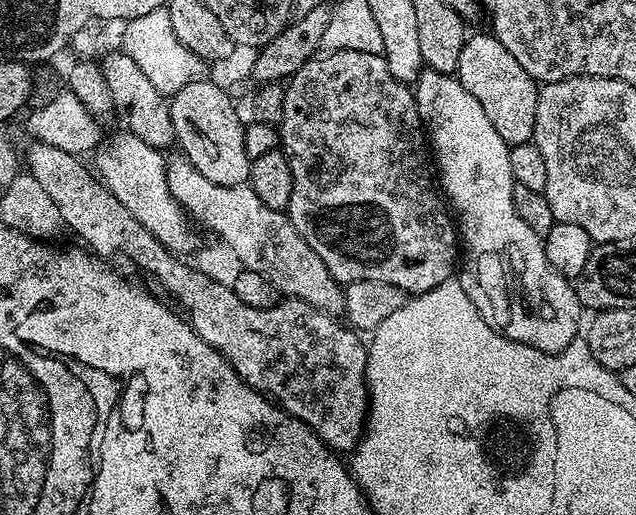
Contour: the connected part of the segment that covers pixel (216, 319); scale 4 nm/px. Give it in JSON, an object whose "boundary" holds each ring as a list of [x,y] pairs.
{"boundary":[[[39,141],[31,145],[33,147],[28,151],[28,159],[26,155],[26,171],[46,189],[48,196],[58,207],[63,226],[69,227],[87,250],[105,261],[129,259],[138,270],[153,275],[176,298],[175,306],[183,312],[194,330],[202,337],[202,341],[209,343],[215,351],[222,352],[245,383],[250,384],[256,391],[264,392],[286,414],[301,419],[333,451],[355,451],[364,436],[368,417],[368,349],[365,340],[360,340],[363,338],[351,326],[337,321],[328,312],[320,311],[301,299],[285,298],[270,309],[254,309],[250,305],[242,305],[242,301],[238,301],[238,297],[232,292],[231,286],[211,280],[206,274],[196,271],[191,262],[168,250],[154,233],[150,233],[150,229],[146,229],[146,225],[142,225],[142,221],[138,221],[138,217],[134,217],[126,206],[118,201],[114,193],[108,191],[91,170],[88,172],[79,163],[76,155]]]}

